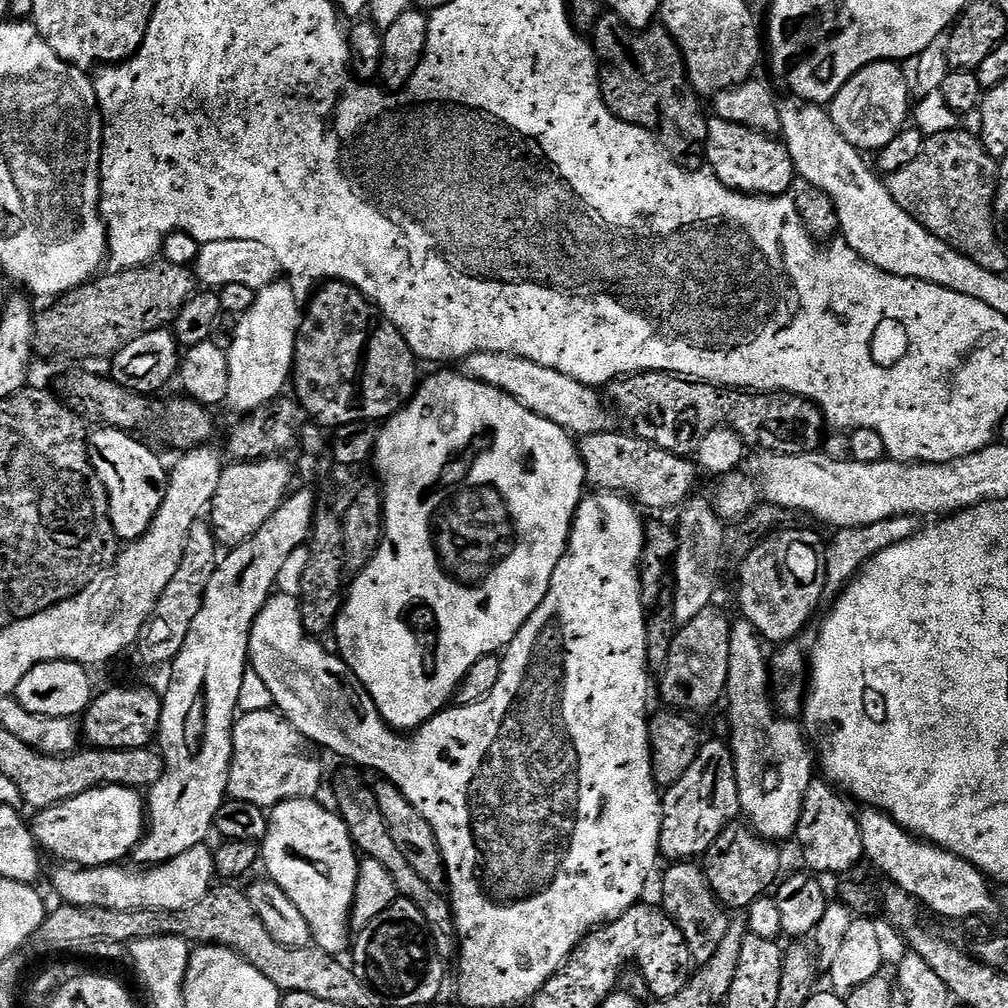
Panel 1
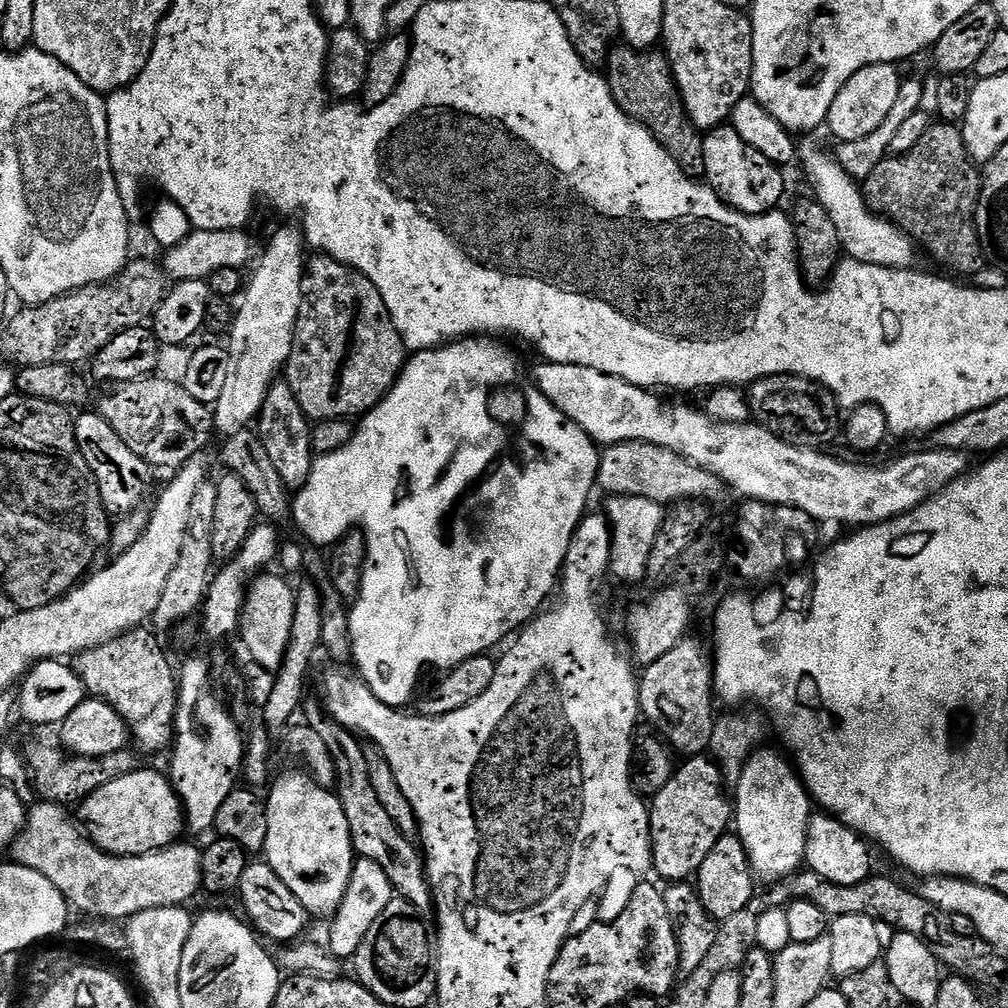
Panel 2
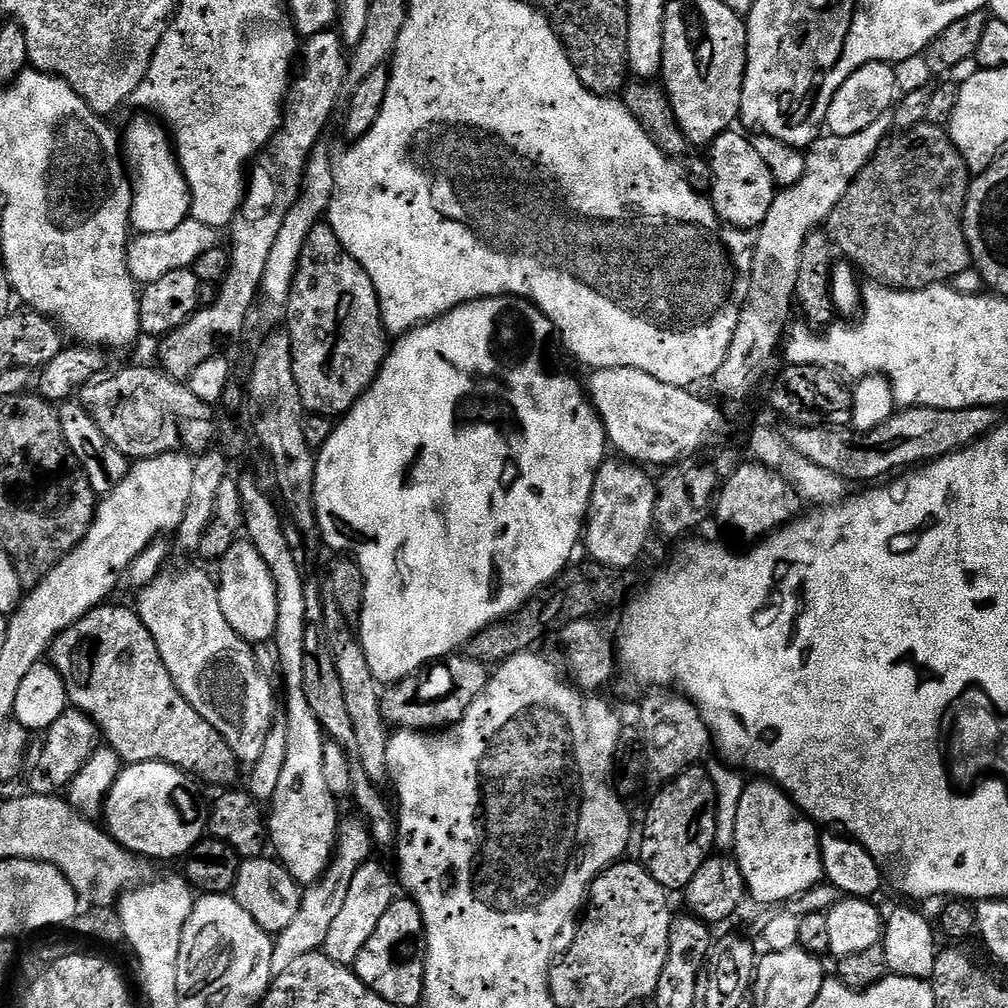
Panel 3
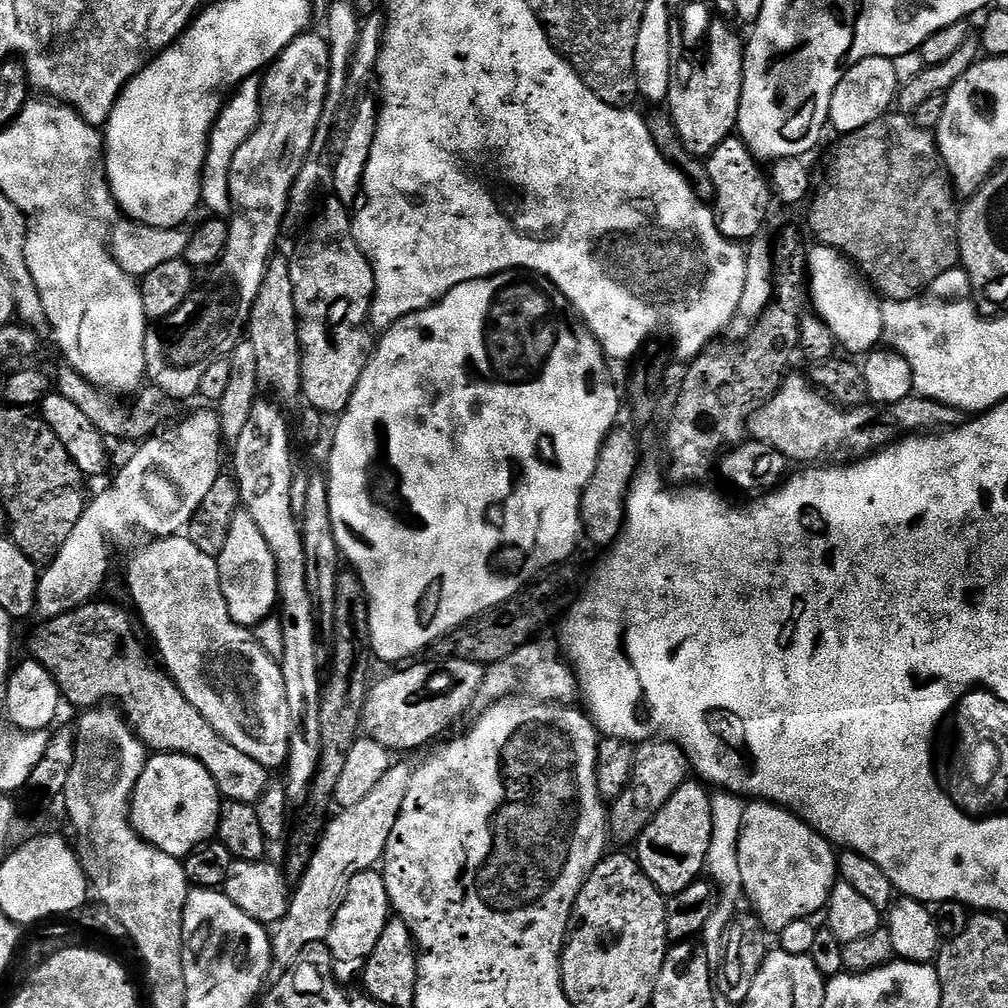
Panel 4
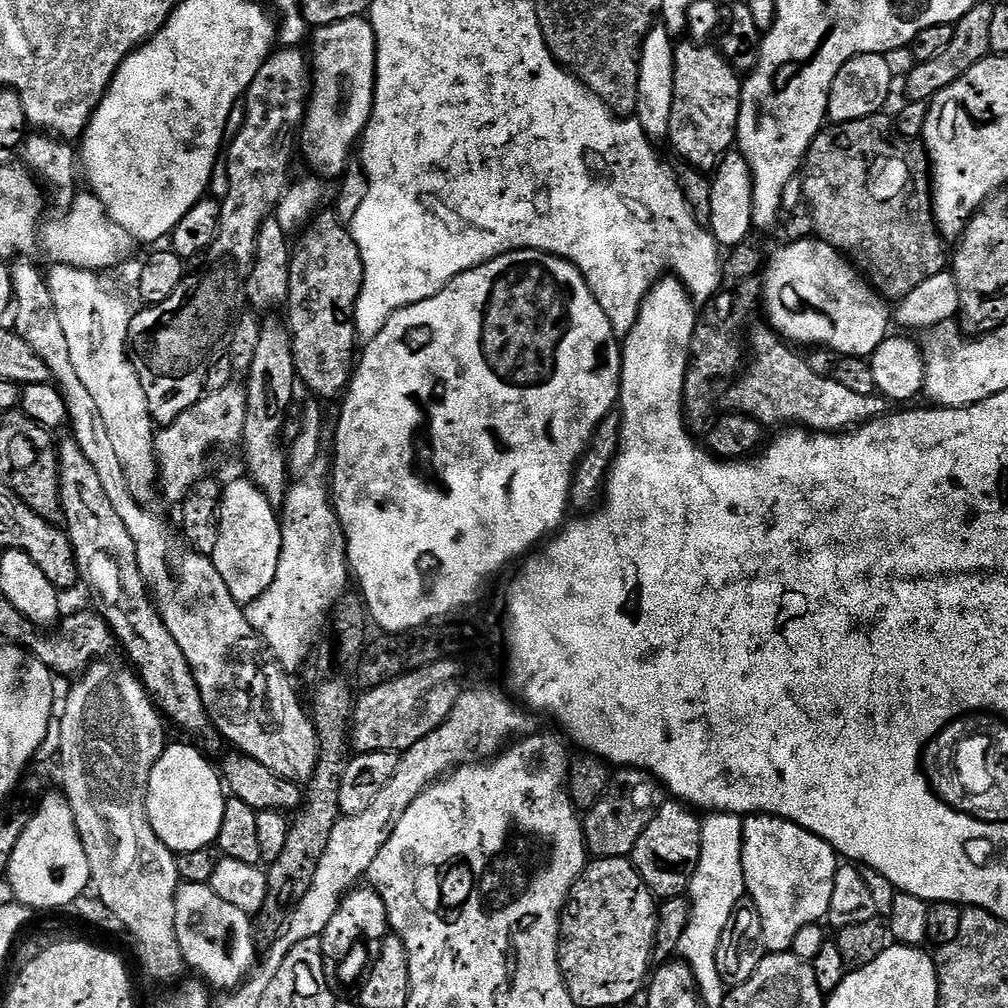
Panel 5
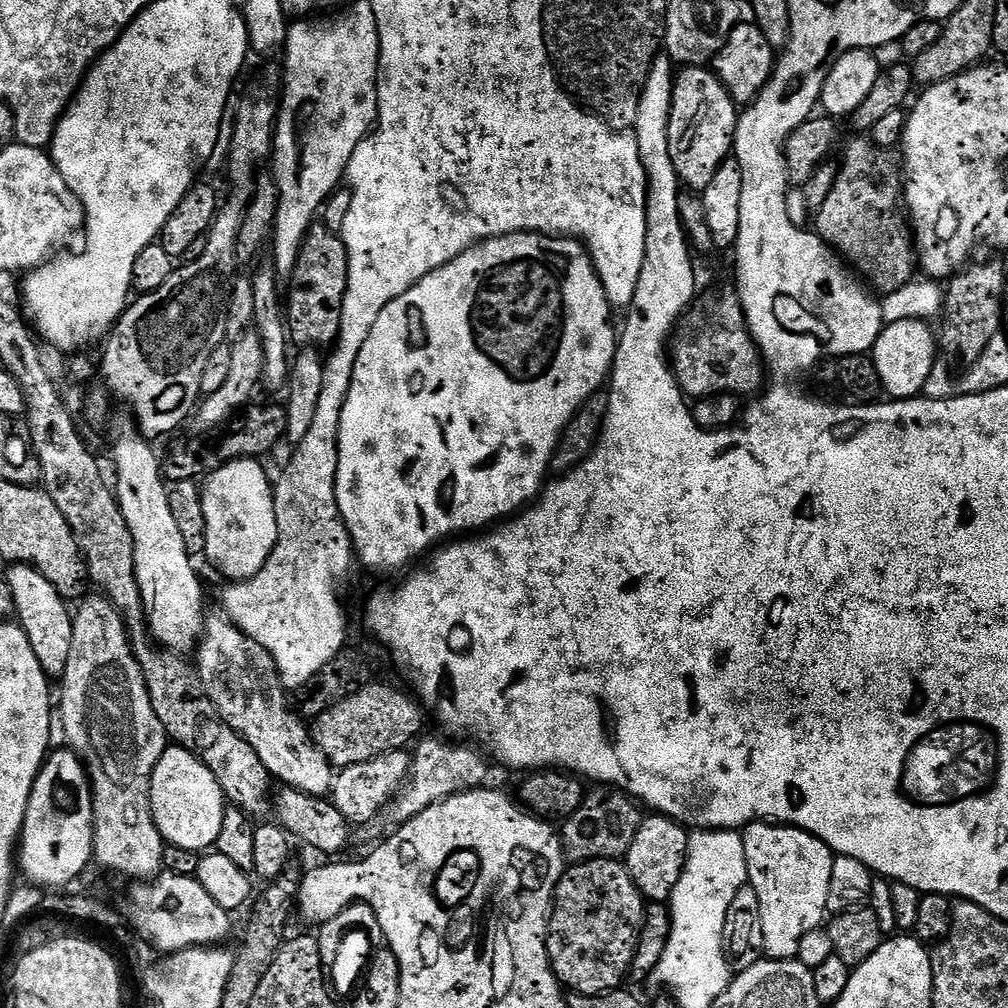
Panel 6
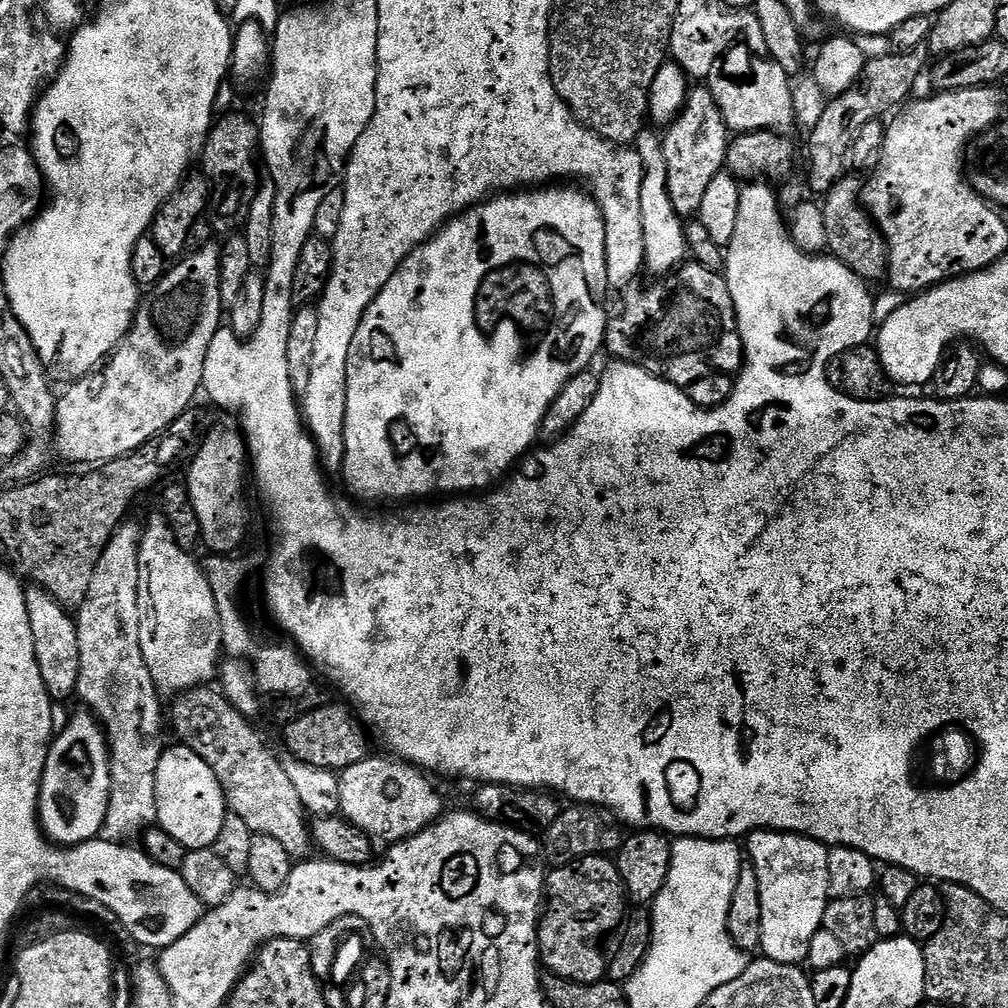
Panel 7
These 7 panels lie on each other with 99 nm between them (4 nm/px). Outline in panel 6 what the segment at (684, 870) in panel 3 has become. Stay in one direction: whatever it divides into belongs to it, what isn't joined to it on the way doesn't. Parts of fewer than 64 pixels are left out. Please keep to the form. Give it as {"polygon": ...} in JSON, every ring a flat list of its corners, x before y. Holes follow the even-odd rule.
{"polygon":[[648,814,641,819,640,829,638,834,634,834,634,842,626,857,626,867,645,901,671,901,674,886,678,886,678,878,682,878,682,870,686,866,689,835,685,825,668,816]]}

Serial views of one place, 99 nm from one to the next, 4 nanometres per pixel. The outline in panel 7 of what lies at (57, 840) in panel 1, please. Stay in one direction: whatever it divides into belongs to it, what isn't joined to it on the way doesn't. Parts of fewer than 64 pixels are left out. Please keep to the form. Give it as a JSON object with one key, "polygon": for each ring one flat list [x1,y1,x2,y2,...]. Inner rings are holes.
{"polygon":[[165,747,158,762,158,774,154,774,156,824,186,850,211,848,222,830,226,815,224,791,214,770,198,758,193,748,175,747]]}

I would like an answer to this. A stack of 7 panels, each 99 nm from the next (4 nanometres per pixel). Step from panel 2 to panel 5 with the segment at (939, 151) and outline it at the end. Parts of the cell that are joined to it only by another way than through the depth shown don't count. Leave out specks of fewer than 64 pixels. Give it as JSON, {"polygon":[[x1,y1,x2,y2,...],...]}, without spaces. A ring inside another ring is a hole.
{"polygon":[[877,114,858,118,854,122,845,124,832,124,820,129,814,138,814,142,808,147,807,154,802,165,802,179,804,182,805,203,813,212,815,235,826,241,830,246,834,246,840,251,841,256,847,258,863,275,869,284,880,293,881,297,888,302,899,302,904,296,910,294,916,286,925,282,928,278,933,278,939,272,945,271,950,260,950,252,946,247,946,241,936,228,936,215,932,213,932,185,930,183,930,165,928,153,924,150,923,143,911,144,908,139,896,128,891,115]]}

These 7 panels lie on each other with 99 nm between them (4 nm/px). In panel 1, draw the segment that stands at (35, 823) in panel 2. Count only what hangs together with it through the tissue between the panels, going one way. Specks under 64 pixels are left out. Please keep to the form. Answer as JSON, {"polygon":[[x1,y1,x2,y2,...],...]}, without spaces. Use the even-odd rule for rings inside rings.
{"polygon":[[207,843,194,846,190,850,186,850,186,854,178,854,178,858,170,858,164,864,154,864,145,867,143,870,137,870,135,867,124,868,128,866,121,866,120,864,107,864,101,868,81,868,71,864,61,863,60,868,56,868,52,872,52,888,61,897,59,898,63,903,73,904,74,906,86,906,87,908,105,908,106,910,142,910,149,908,151,912,169,912,170,910,186,910,186,906,194,906,194,902,202,902,202,898,206,898,206,894,212,891,214,881,217,879,216,867,214,866,214,858,212,857,213,849]]}

